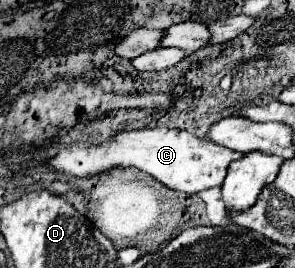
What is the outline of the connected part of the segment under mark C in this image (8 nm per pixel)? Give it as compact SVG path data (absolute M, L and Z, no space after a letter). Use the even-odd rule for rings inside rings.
M141 129L141 131L121 131L115 137L111 137L103 145L87 145L87 143L73 143L69 147L61 145L61 153L49 161L49 165L57 171L71 173L77 177L85 175L97 175L101 171L107 171L111 167L137 167L169 189L183 191L183 193L199 193L203 189L221 187L227 167L231 161L241 159L243 153L231 151L227 147L215 145L213 141L199 139L187 131L179 129Z

